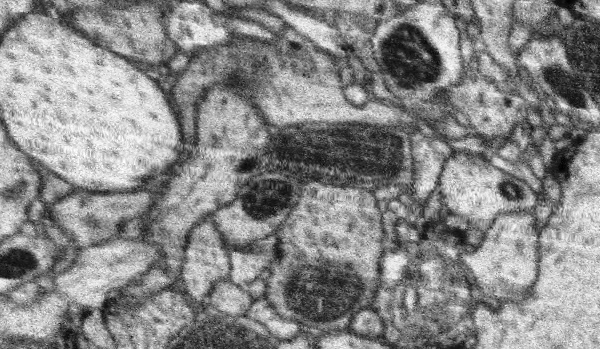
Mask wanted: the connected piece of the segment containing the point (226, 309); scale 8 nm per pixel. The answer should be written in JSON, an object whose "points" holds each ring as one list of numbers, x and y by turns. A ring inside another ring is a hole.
{"points":[[230,280,216,284,208,303,213,314,239,316,251,306,253,298]]}

